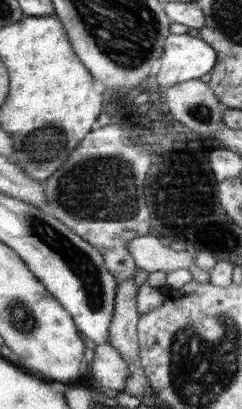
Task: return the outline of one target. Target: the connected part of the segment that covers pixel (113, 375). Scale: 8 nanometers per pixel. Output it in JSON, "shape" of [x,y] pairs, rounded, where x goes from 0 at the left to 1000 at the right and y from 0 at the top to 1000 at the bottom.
{"shape":[[[450,839],[413,841],[388,856],[372,919],[438,951],[508,958],[529,922],[529,885]]]}

